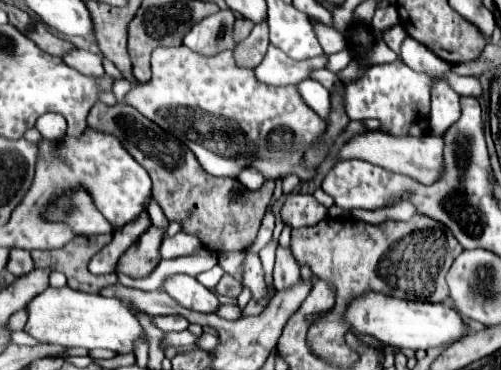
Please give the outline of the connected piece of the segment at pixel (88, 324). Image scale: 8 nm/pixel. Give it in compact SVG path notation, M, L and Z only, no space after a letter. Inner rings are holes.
M47 287L29 305L29 319L25 331L43 343L57 343L61 347L85 347L85 349L111 349L115 353L133 353L137 341L149 343L149 335L131 313L131 309L115 299L103 295L91 295L75 291L71 287L53 289Z

